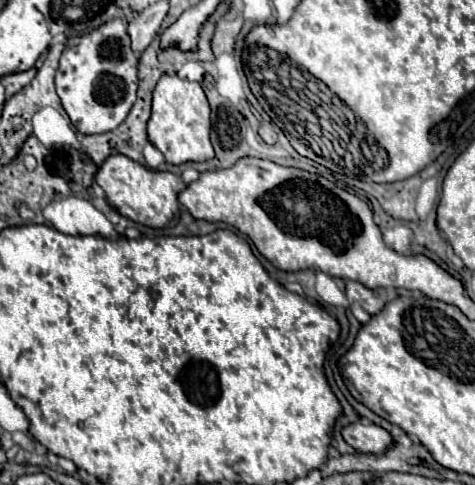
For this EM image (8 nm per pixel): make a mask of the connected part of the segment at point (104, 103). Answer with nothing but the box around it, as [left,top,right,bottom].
[55,17,141,135]

